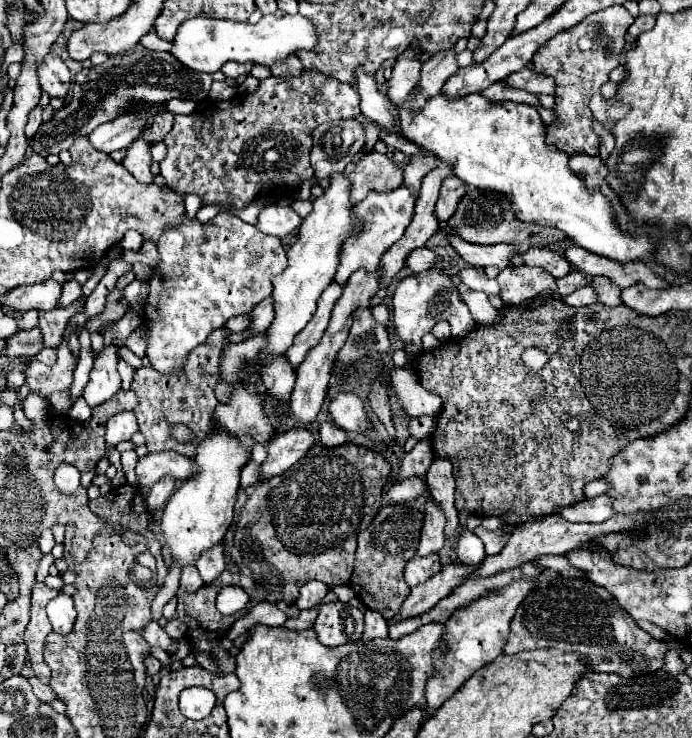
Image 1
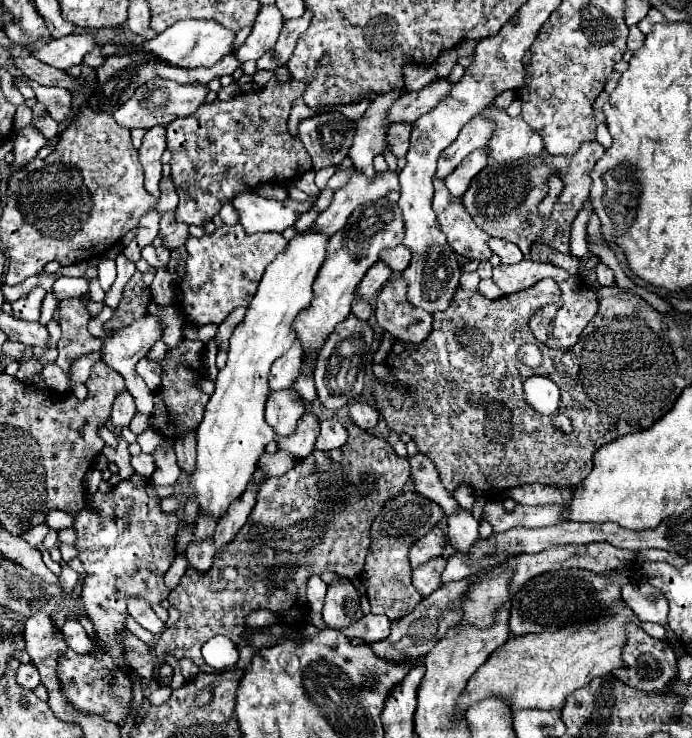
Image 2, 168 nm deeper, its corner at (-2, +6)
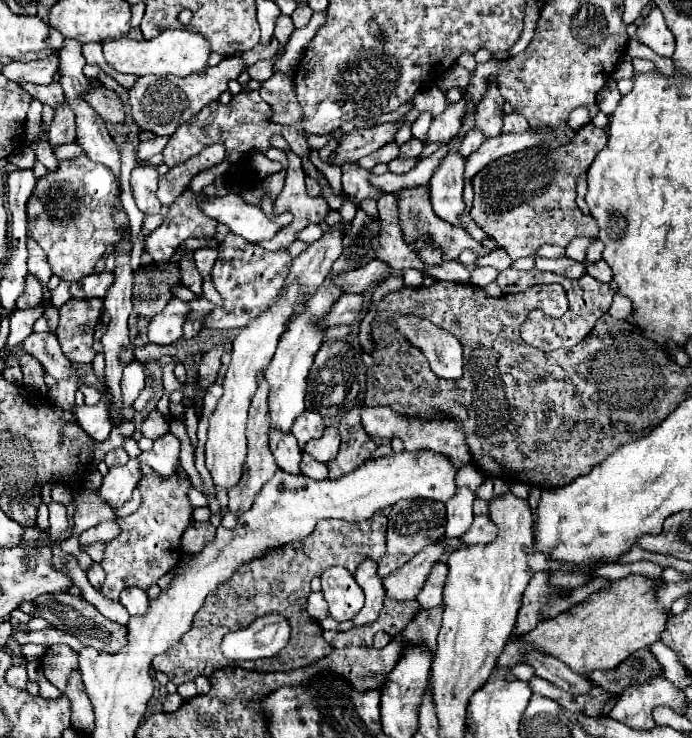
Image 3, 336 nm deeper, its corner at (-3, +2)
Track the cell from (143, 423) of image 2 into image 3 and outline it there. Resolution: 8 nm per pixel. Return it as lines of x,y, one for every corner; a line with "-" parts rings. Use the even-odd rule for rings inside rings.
152,409
148,413
148,417
142,421
142,427
140,427
142,435
144,437
150,437
150,439
156,439
156,437
162,437
164,433
170,431
170,421
166,419
166,415
158,409

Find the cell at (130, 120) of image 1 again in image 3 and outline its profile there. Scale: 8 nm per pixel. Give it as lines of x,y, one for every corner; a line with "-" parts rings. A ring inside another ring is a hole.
224,57
216,67
206,69
204,73
188,75
188,77
140,77
136,85
130,89
130,109
132,119
140,125
140,129
152,131
154,135
172,135
180,123
190,121
204,105
218,101
220,93
228,89
228,81
238,79
240,73
246,71
246,63
240,57

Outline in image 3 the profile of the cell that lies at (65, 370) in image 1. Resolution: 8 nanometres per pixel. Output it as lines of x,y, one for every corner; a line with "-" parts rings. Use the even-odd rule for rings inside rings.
70,299
64,303
60,311
60,321
56,329
56,337
62,345
64,355
76,363
92,363
96,351
92,347
94,327
102,315
104,299

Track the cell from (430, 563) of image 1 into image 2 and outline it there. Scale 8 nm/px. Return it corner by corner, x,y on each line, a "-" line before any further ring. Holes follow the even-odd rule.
435,557
419,567
413,569
413,587
421,593
421,595
429,595
433,591
439,589
439,577
441,577
441,569
445,569
445,559
443,557

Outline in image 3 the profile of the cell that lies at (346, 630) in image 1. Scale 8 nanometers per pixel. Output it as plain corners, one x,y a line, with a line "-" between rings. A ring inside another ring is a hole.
330,567
322,573
322,593
330,605
330,617
336,621
352,619
364,605
364,593
350,571

